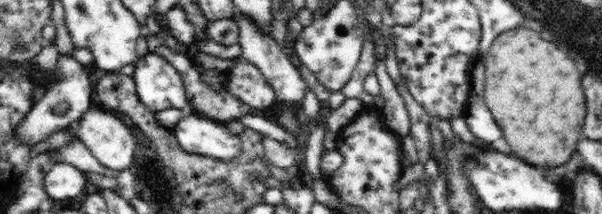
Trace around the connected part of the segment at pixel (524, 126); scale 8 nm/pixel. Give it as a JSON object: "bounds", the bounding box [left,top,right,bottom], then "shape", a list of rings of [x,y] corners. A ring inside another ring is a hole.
{"bounds":[483,29,586,169],"shape":[[[530,29],[502,32],[502,35],[492,41],[492,46],[484,58],[486,89],[483,99],[486,99],[486,105],[492,111],[496,123],[500,125],[510,149],[521,160],[541,169],[568,163],[572,153],[577,152],[578,135],[583,137],[582,125],[586,117],[586,99],[582,93],[580,73],[574,61],[564,51],[556,49],[552,43],[544,41],[538,33]]]}

